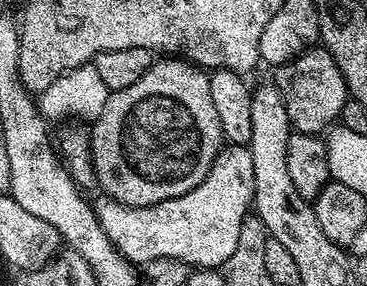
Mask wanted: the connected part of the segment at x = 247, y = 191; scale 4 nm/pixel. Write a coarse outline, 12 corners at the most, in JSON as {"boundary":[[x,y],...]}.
{"boundary":[[224,144],[185,195],[93,205],[125,260],[219,269],[253,209],[253,155]]}

